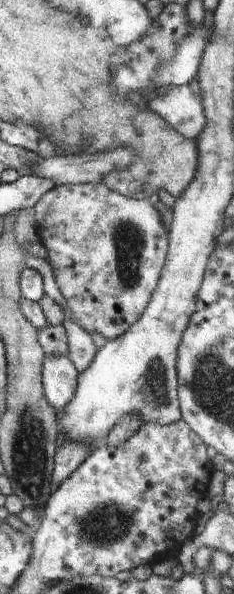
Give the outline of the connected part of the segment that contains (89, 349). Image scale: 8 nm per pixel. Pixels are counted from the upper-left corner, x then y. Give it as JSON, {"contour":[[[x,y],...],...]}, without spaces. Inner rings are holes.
{"contour":[[[65,311],[64,314],[66,314],[66,317],[62,327],[65,329],[66,337],[68,340],[69,352],[67,357],[72,361],[73,365],[75,365],[79,372],[86,371],[88,370],[88,367],[93,363],[93,355],[95,355],[95,351],[97,351],[97,349],[95,349],[95,343],[93,343],[91,335],[89,335],[89,333],[87,333],[84,328],[81,328],[76,321],[71,319],[71,317],[68,317]]]}

